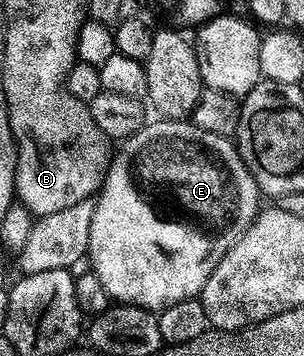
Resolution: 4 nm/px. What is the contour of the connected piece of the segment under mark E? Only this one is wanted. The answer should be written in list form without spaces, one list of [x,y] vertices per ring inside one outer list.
[[[161,118],[156,122],[160,123],[145,122],[143,129],[123,140],[119,144],[120,151],[118,147],[113,154],[108,164],[108,175],[95,196],[96,208],[94,209],[94,221],[90,221],[90,245],[86,258],[90,264],[90,270],[98,277],[98,281],[102,281],[109,300],[138,305],[147,311],[159,313],[170,305],[178,305],[178,301],[195,299],[199,296],[210,273],[214,273],[218,261],[222,261],[224,254],[237,243],[241,233],[250,226],[261,210],[262,192],[232,139],[218,137],[218,133],[206,133],[206,129],[198,129],[198,125],[182,119]]]

